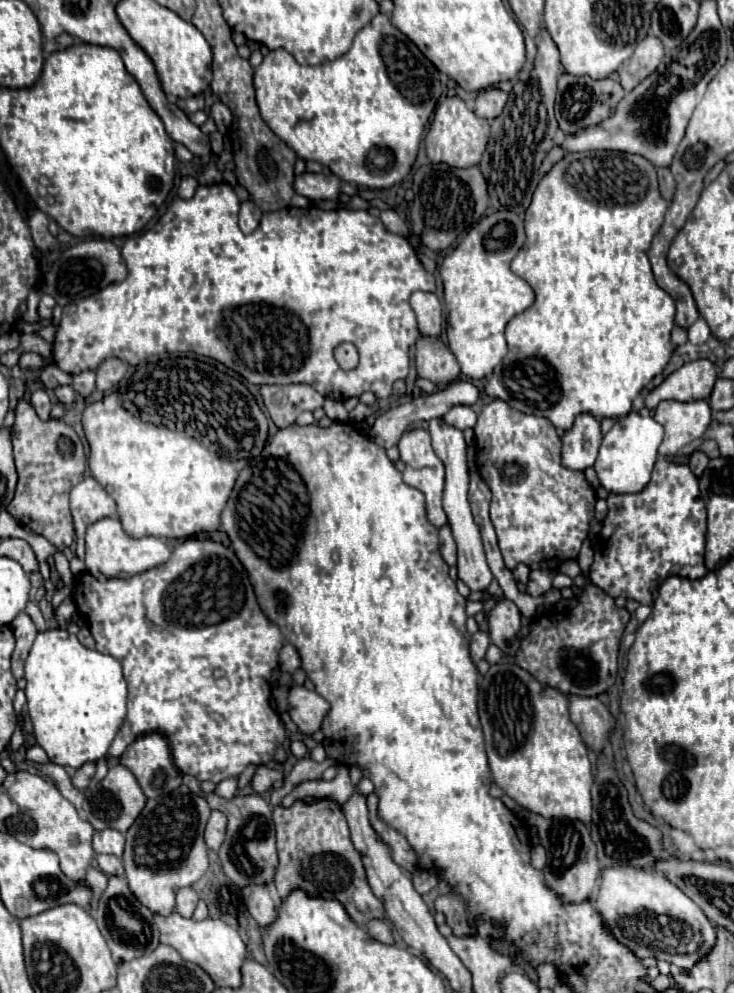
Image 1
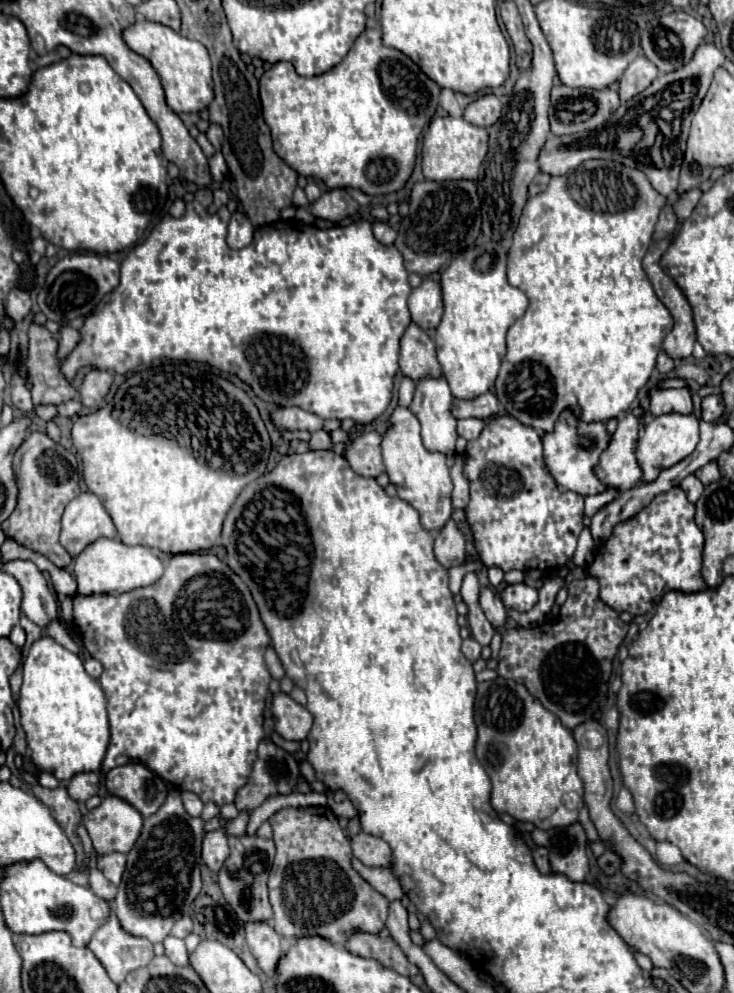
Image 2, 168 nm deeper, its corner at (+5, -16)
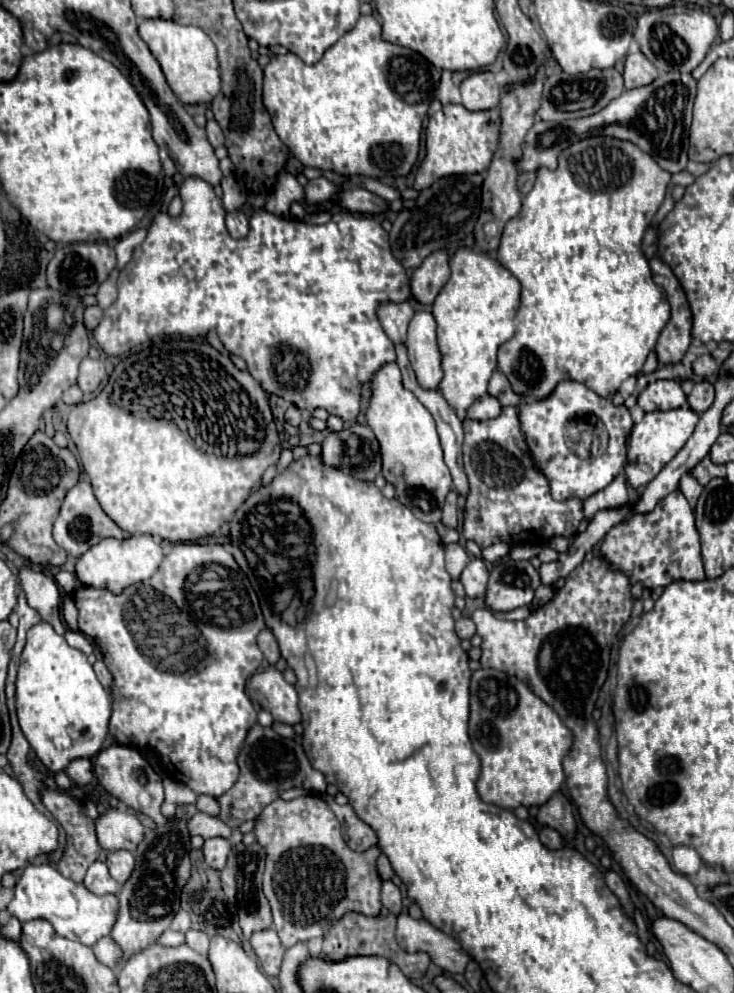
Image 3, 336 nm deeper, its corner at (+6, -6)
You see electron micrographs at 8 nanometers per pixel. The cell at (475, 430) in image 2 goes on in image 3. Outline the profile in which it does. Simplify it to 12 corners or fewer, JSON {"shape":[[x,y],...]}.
{"shape":[[485,394],[467,410],[467,418],[489,420],[501,414],[501,402]]}

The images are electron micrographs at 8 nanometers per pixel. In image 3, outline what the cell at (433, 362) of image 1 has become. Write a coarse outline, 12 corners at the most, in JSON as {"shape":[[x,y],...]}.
{"shape":[[409,302],[379,304],[377,316],[391,342],[405,342],[415,314]]}

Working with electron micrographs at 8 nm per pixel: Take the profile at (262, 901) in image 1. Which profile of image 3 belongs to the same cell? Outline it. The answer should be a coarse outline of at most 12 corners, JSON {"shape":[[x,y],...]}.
{"shape":[[275,930],[251,942],[265,974],[277,976],[285,948]]}

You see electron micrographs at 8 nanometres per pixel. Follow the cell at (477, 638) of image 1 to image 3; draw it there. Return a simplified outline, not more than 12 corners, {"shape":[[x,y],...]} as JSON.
{"shape":[[467,616],[455,622],[459,638],[469,638],[475,634],[475,624]]}

